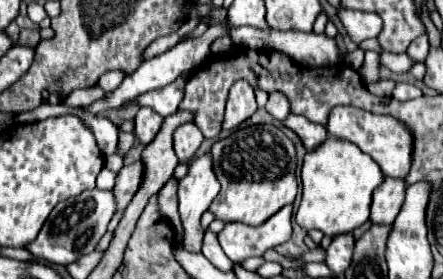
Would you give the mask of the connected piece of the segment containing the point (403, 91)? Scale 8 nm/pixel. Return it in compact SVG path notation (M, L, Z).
M400 82L400 84L396 84L396 88L394 88L394 98L396 100L412 100L412 98L418 98L422 92L420 92L420 88L416 88L414 84L408 84L408 82Z

